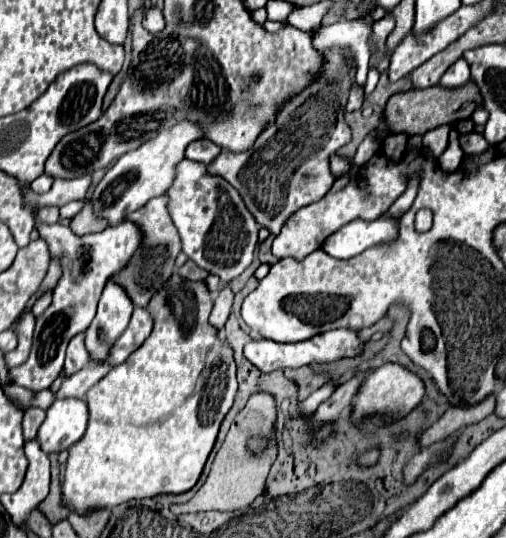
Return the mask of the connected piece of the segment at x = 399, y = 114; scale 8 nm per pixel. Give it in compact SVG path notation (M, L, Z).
M468 82L460 88L430 86L424 90L410 90L410 92L394 94L386 104L384 120L392 132L404 132L408 136L414 136L414 134L426 134L428 130L438 128L442 124L466 120L480 106L482 106L482 98L480 98L478 86L474 82Z

